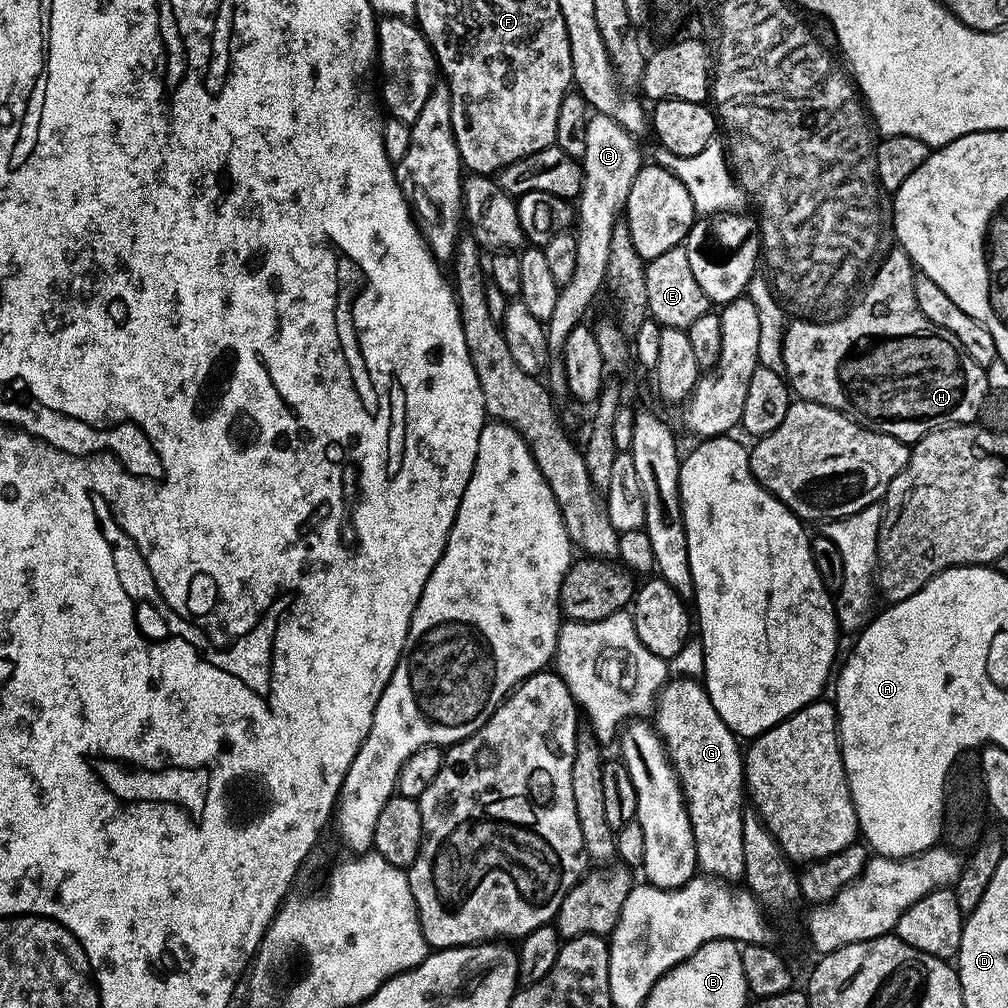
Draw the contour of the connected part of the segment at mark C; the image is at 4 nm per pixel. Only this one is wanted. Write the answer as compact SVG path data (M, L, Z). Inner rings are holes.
M601 112L589 115L586 126L586 150L582 161L584 177L580 183L578 219L574 224L578 263L574 266L574 274L570 274L570 282L560 285L554 314L550 314L550 318L546 321L549 355L546 380L551 391L556 394L560 391L563 393L567 389L562 358L566 338L570 336L570 330L585 323L584 315L587 314L588 307L595 302L600 287L604 288L608 279L607 260L610 256L610 238L616 222L621 219L622 211L628 203L630 186L634 186L634 178L642 167L640 148L636 144L639 144L637 137L630 135L622 126L618 126L614 118Z

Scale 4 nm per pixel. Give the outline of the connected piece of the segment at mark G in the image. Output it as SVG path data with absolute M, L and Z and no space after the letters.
M669 679L654 705L654 727L668 749L668 759L680 780L684 791L684 805L688 807L690 826L696 843L696 863L701 873L717 877L725 882L736 882L743 877L742 822L746 811L746 785L744 783L744 756L742 744L736 733L729 730L726 722L714 710L708 691L703 683L696 680Z

